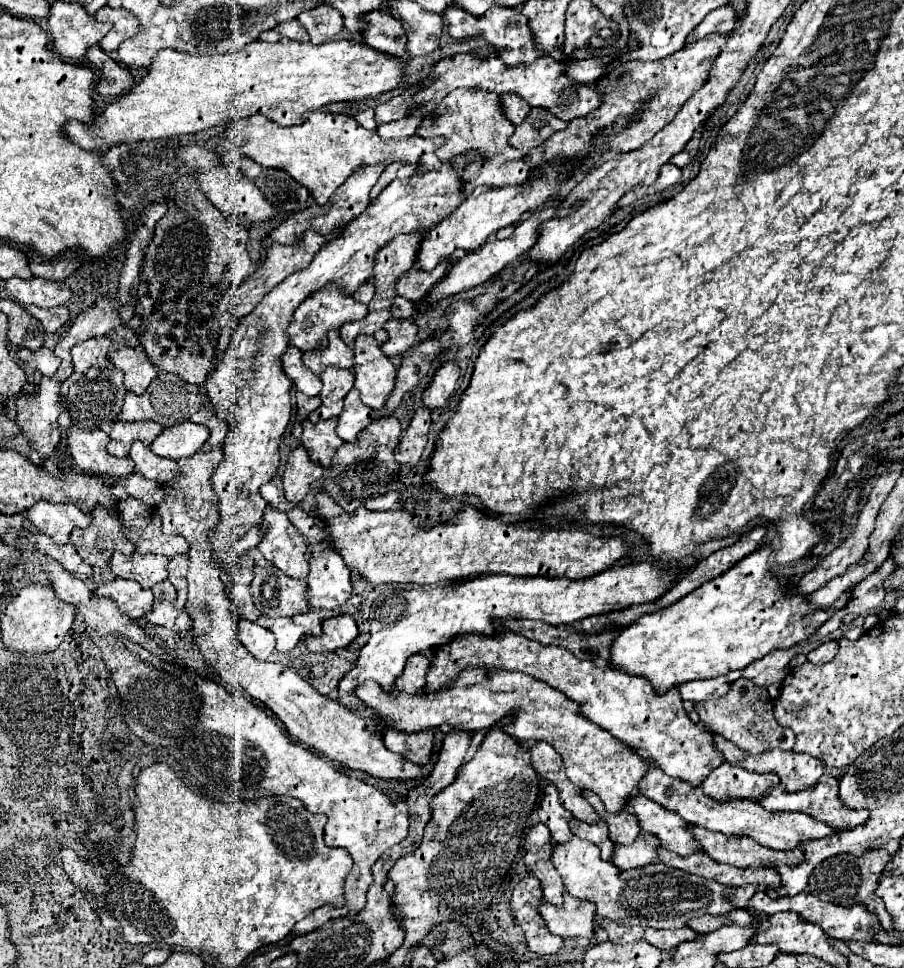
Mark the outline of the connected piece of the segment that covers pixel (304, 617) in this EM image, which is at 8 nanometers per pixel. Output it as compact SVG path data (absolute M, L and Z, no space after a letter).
M310 608L308 614L296 614L292 620L294 620L296 624L306 626L308 630L312 630L312 628L318 628L318 626L322 624L322 612L316 610L316 608Z

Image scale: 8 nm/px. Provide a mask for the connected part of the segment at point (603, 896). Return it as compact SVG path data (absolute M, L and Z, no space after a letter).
M572 838L566 844L554 844L552 864L562 876L570 896L596 904L598 918L610 918L624 926L650 928L682 928L688 920L704 914L726 914L732 910L728 894L732 888L718 882L686 874L682 870L652 862L636 870L620 870L612 862L600 858L600 848L592 842Z

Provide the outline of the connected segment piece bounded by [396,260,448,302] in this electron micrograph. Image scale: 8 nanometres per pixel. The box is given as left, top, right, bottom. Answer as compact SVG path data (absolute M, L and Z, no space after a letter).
M442 260L432 272L424 272L422 268L414 266L398 278L396 290L404 298L412 302L420 302L446 276L446 268L448 268L448 260Z

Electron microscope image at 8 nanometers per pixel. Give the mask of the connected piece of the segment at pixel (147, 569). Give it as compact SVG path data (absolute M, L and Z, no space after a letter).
M114 554L110 560L110 568L118 578L136 580L142 588L152 588L154 584L166 580L168 558L166 556L152 556L152 554L134 554L126 558L124 554Z

